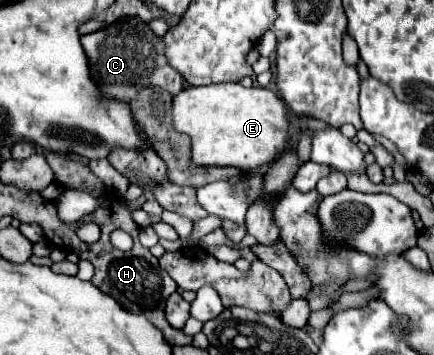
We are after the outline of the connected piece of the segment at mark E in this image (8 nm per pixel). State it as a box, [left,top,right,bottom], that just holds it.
[173,83,287,169]

